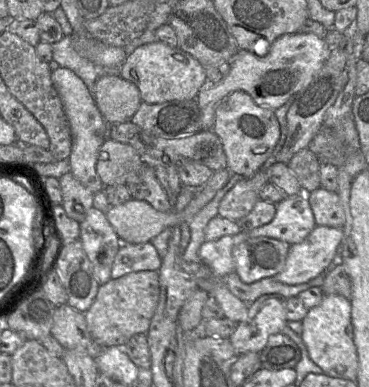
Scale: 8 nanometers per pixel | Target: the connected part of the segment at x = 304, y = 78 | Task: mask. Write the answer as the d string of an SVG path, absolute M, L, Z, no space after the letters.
M297 32L284 34L274 40L267 47L263 44L263 51L260 54L254 54L247 50L239 49L237 53L229 60L230 70L225 78L215 84L209 84L207 81L196 96L201 113L202 130L212 130L216 107L230 93L236 90L246 92L253 101L261 106L275 110L286 103L286 101L295 95L298 91L306 87L313 76L324 66L330 56L330 48L325 40L312 33Z

